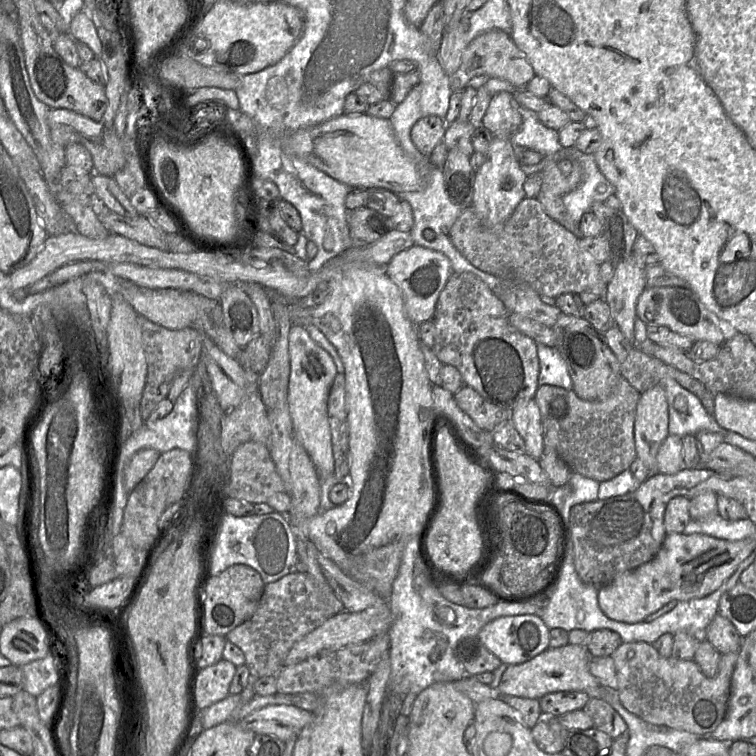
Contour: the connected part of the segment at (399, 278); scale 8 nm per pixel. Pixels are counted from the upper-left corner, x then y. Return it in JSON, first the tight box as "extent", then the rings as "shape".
{"extent":[386,245,454,325],"shape":[[[413,245],[391,259],[386,266],[386,273],[402,292],[408,318],[419,325],[432,320],[439,295],[454,272],[450,260],[443,253]]]}

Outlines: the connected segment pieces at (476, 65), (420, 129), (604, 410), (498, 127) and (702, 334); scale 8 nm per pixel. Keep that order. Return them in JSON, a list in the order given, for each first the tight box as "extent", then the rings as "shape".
[{"extent":[449,29,535,92],"shape":[[[493,29],[478,35],[466,46],[459,68],[449,76],[452,92],[464,90],[471,78],[480,75],[503,79],[519,89],[524,88],[535,73],[526,55],[516,46],[511,35]]]},{"extent":[411,115,447,156],"shape":[[[429,115],[421,117],[415,122],[411,128],[411,140],[416,146],[416,148],[425,156],[430,156],[435,146],[443,140],[445,135],[447,124],[445,123],[445,118],[440,118],[436,115]]]},{"extent":[534,376,640,482],"shape":[[[623,376],[612,393],[598,401],[582,400],[574,390],[539,386],[534,399],[540,410],[544,447],[553,449],[574,473],[598,482],[616,477],[637,458],[634,424],[640,395]]]},{"extent":[482,92,522,138],"shape":[[[510,92],[492,95],[489,107],[483,117],[482,125],[494,137],[511,138],[522,123],[519,103]]]},{"extent":[636,287,738,347],"shape":[[[646,287],[638,298],[636,312],[647,326],[665,326],[694,342],[709,341],[721,347],[738,332],[729,322],[710,311],[688,287]]]}]

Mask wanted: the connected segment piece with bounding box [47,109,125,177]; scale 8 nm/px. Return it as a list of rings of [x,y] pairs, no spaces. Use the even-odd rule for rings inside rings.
[[[50,109],[47,116],[52,140],[63,147],[69,143],[80,143],[92,155],[94,171],[106,176],[112,176],[125,165],[125,153],[122,142],[113,128],[105,128],[102,122],[96,122],[86,116],[67,109]]]

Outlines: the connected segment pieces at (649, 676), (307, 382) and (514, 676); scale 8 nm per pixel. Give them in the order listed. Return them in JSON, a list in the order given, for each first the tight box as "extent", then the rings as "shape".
[{"extent":[610,642,739,735],"shape":[[[622,642],[610,656],[617,674],[620,701],[642,720],[704,735],[712,733],[725,718],[739,651],[722,654],[714,677],[705,676],[694,660],[662,657],[646,642]]]},{"extent":[288,325,338,483],"shape":[[[292,325],[288,340],[290,358],[289,412],[296,437],[311,457],[321,483],[321,479],[326,479],[334,474],[328,397],[338,372],[331,355],[310,337],[306,327]]]},{"extent":[498,643,602,699],"shape":[[[568,643],[558,648],[548,648],[534,658],[509,665],[503,673],[498,693],[502,695],[538,699],[560,691],[585,691],[602,685],[589,671],[590,655],[585,646]]]}]

